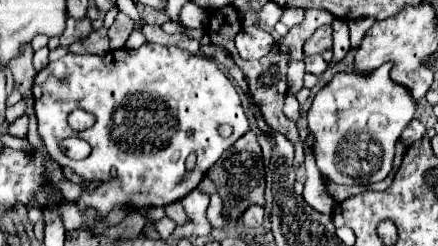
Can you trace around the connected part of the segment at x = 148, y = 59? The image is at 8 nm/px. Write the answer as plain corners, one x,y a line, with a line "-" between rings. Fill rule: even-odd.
144,44
138,50
112,50
104,56
90,54
66,54
64,58
50,62
42,68
34,78
34,110
38,118
38,132
44,140
50,156
58,160
60,166
70,166
84,180
100,180
100,188
94,192
84,192
78,204
92,206
98,210
98,216
106,216
114,204
136,204
136,206
168,206
184,198
190,190
194,190
208,168
228,150
234,140
244,136
250,130
248,116
242,108
240,96
228,76
206,56
190,54
186,50
174,46
158,46
-
82,108
96,116
96,124
90,130
74,132
66,118
72,110
-
220,124
230,124
234,128
230,138
222,138
218,134
-
64,138
82,138
92,146
92,152
84,160
72,160
60,150
60,142
-
190,152
198,154
196,168
192,172
186,170
184,162

